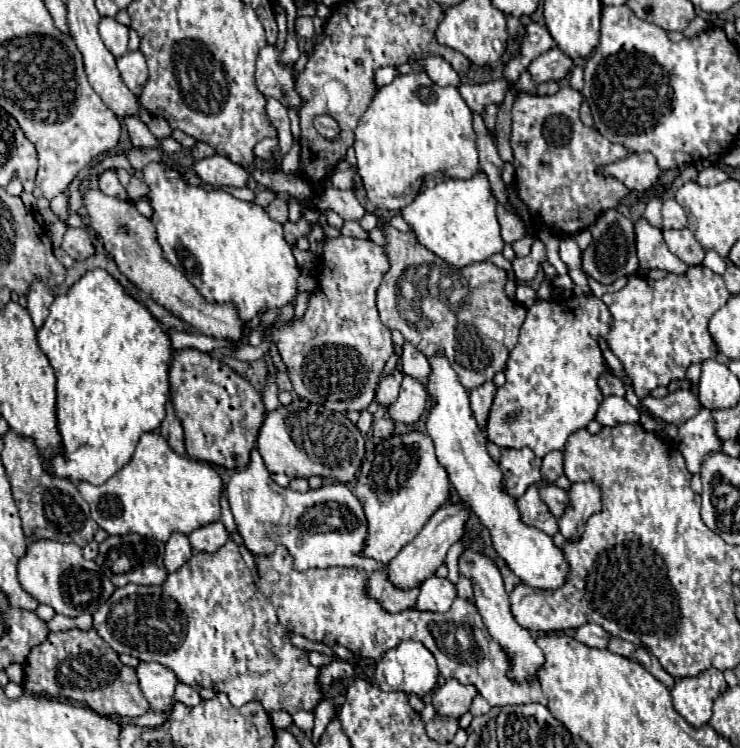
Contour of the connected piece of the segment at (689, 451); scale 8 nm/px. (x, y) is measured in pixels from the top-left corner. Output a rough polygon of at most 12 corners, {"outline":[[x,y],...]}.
{"outline":[[702,408],[680,426],[676,448],[692,474],[722,450],[712,412]]}

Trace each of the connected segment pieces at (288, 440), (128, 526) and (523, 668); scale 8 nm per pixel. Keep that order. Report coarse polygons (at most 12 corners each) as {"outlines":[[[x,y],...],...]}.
{"outlines":[[[294,398],[256,444],[272,474],[348,482],[364,438],[342,412]],[[154,432],[102,486],[108,534],[166,542],[220,520],[222,478]],[[466,550],[460,572],[490,636],[508,656],[508,678],[538,678],[544,654],[510,612],[498,566]]]}

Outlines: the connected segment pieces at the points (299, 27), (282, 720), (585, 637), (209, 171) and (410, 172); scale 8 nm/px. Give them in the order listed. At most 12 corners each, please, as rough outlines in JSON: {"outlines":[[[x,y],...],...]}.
{"outlines":[[[312,16],[296,18],[296,34],[310,40],[314,36]],[[284,710],[270,712],[276,730],[290,726],[292,718]],[[588,622],[576,628],[578,642],[606,648],[610,634]],[[220,154],[194,162],[212,186],[244,188],[246,168]],[[424,72],[380,88],[354,130],[368,200],[408,206],[478,172],[472,110]]]}

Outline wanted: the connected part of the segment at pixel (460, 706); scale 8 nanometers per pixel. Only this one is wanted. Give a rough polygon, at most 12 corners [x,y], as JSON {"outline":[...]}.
{"outline":[[450,678],[432,704],[440,716],[460,718],[478,690]]}

